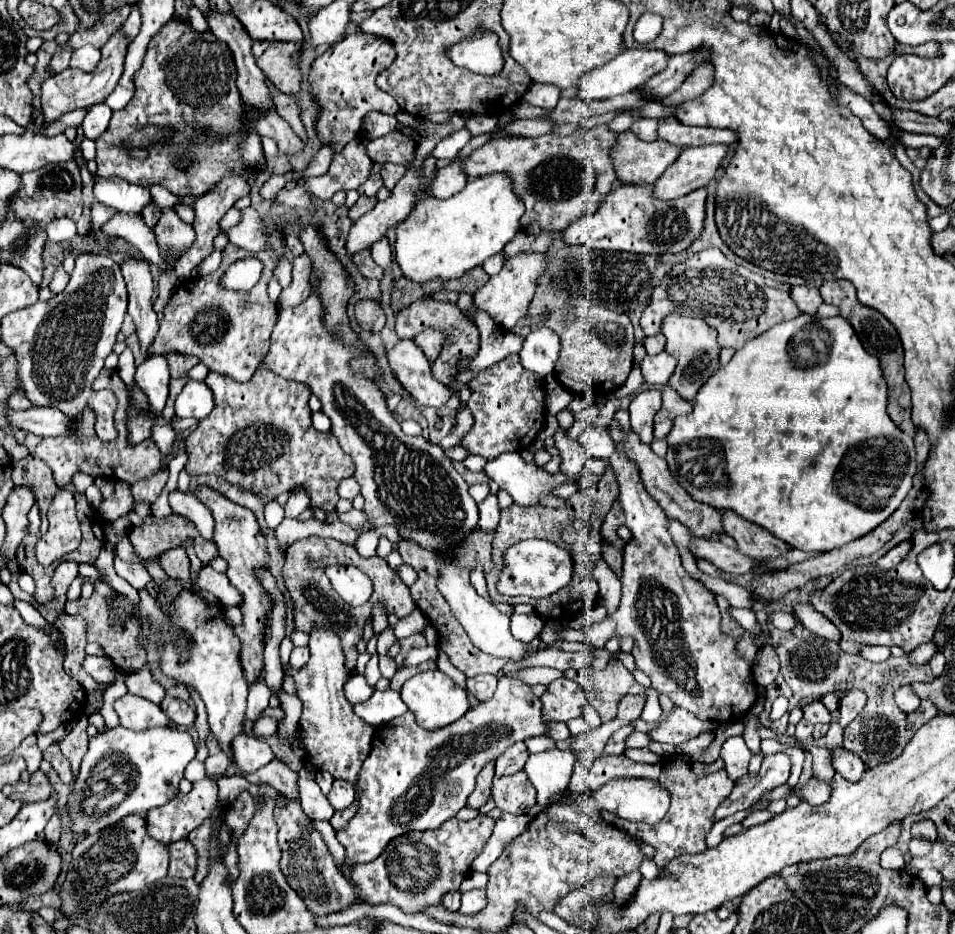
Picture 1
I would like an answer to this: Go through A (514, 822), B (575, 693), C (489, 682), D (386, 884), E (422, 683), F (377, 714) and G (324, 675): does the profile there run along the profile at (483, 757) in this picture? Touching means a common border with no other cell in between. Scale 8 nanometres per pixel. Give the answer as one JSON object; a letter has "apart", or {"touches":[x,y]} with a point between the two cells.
{"A":"apart","B":{"touches":[541,710]},"C":{"touches":[493,693]},"D":{"touches":[400,835]},"E":{"touches":[438,728]},"F":{"touches":[391,719]},"G":{"touches":[366,756]}}

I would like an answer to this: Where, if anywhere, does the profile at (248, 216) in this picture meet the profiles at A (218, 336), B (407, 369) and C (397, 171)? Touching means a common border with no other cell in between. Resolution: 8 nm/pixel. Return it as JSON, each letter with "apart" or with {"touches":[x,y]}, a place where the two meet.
{"A":{"touches":[258,250]},"B":"apart","C":"apart"}

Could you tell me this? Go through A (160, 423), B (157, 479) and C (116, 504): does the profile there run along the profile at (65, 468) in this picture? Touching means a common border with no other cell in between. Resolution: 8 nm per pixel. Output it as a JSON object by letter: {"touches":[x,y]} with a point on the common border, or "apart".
{"A":{"touches":[157,447]},"B":{"touches":[146,476]},"C":{"touches":[123,482]}}

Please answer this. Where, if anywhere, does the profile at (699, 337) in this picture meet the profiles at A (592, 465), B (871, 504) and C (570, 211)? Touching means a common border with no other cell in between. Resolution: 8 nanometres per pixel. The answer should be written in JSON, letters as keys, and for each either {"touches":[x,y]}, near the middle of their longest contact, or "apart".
{"A":"apart","B":{"touches":[704,384]},"C":"apart"}

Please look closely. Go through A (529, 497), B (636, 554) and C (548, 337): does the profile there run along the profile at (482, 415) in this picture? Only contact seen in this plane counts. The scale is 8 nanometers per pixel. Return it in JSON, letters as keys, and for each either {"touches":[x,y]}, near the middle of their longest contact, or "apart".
{"A":{"touches":[503,453]},"B":"apart","C":{"touches":[527,369]}}

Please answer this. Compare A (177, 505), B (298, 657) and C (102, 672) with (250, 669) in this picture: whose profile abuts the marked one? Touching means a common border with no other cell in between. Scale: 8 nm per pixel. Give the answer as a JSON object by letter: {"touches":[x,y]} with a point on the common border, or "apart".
{"A":{"touches":[208,509]},"B":"apart","C":"apart"}

